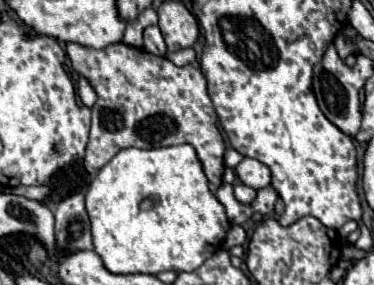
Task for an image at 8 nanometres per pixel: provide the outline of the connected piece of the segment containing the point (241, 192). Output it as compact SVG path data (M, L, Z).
M236 184L236 186L234 186L234 196L236 196L238 202L250 204L250 202L256 198L256 190L252 190L252 188L246 186L246 184Z

